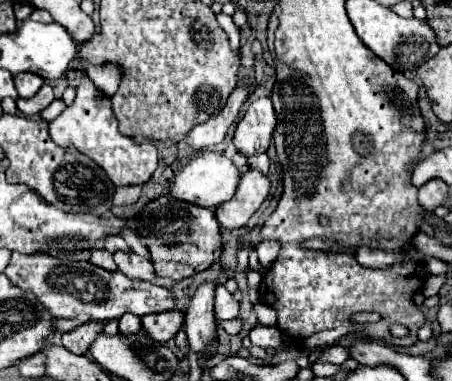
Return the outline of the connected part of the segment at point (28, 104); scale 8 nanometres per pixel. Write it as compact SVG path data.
M44 83L34 97L30 97L30 99L18 99L16 105L18 105L18 109L20 109L24 115L36 115L36 113L40 113L44 107L48 107L52 99L54 99L52 85L50 85L50 83Z

